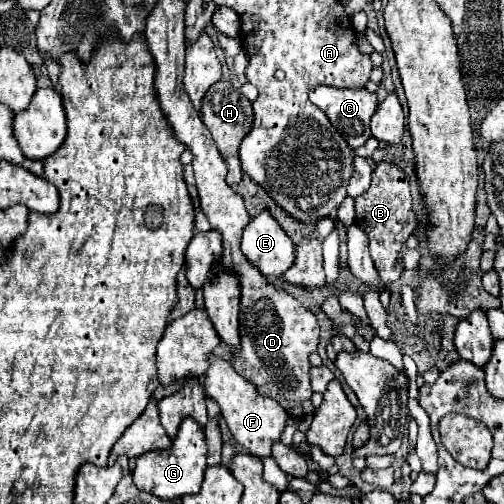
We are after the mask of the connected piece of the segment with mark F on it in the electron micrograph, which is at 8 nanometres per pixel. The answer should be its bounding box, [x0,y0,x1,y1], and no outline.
[204,356,288,458]

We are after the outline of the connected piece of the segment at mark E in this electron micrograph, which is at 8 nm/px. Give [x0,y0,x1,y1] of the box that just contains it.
[242,210,294,278]

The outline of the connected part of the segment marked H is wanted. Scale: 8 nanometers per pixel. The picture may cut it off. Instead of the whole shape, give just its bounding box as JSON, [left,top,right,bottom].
[202,78,254,186]

